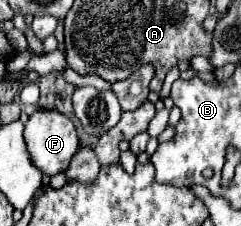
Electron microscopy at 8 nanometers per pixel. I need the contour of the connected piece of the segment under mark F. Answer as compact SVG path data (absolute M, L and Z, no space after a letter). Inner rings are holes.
M38 109L34 115L30 115L28 123L26 123L26 129L24 129L24 139L26 139L26 147L28 147L28 153L32 157L32 163L44 173L44 175L58 175L58 173L64 173L72 161L72 157L78 153L80 149L80 141L78 141L78 135L76 135L76 129L74 129L74 123L56 113L56 111L44 111L44 109Z

